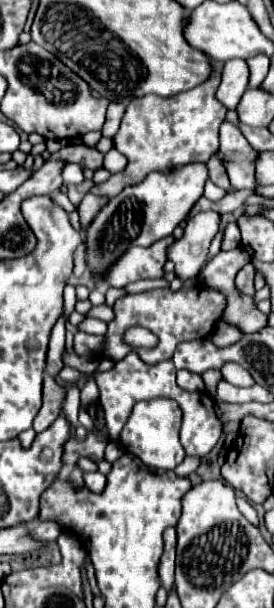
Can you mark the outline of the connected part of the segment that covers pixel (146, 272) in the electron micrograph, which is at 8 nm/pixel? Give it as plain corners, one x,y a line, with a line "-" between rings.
170,235
146,249
134,247
124,253
110,273
106,275
106,285
110,287
126,287
138,279
162,279
164,277
164,263
168,261
166,249
176,239

